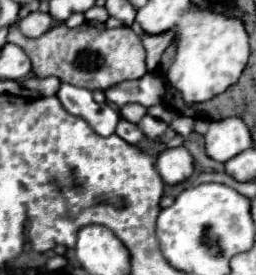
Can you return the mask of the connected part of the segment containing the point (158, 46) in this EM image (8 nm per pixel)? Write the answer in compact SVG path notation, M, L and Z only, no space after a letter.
M134 22L131 27L143 41L145 49L147 49L147 71L155 71L159 65L159 59L163 55L163 51L167 49L167 45L173 41L173 31L165 31L159 35L149 35L145 33L139 23Z

